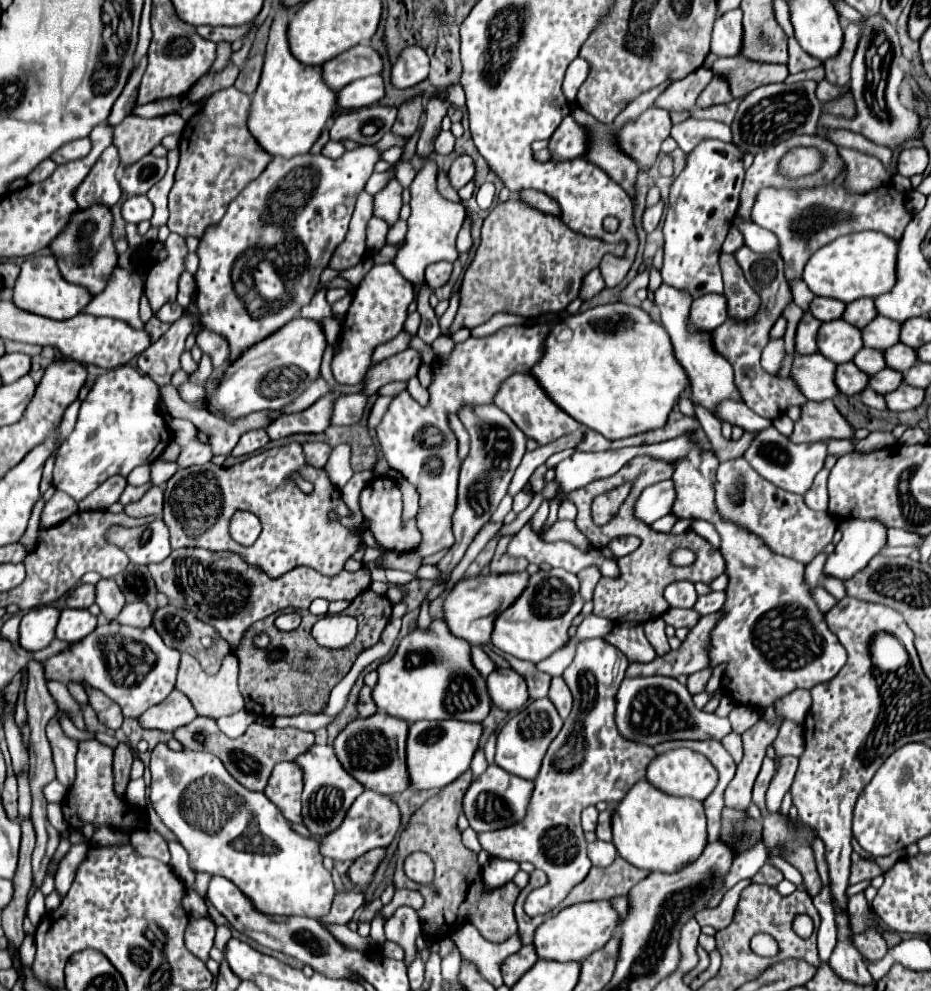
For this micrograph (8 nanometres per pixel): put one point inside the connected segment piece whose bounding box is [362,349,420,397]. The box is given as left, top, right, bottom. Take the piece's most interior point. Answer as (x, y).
(401, 367)

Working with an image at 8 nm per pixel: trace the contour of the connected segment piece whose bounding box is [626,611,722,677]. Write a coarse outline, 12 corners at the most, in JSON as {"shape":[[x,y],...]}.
{"shape":[[722,611],[704,615],[678,651],[630,663],[626,677],[678,677],[708,667],[706,643]]}

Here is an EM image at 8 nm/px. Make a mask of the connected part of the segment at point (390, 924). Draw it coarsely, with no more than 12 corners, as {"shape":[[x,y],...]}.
{"shape":[[400,907],[384,933],[404,951],[410,967],[416,959],[416,939],[422,933],[414,909]]}

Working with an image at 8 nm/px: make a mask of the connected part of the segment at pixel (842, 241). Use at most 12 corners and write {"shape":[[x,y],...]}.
{"shape":[[838,237],[804,267],[814,295],[844,303],[892,291],[898,241]]}

